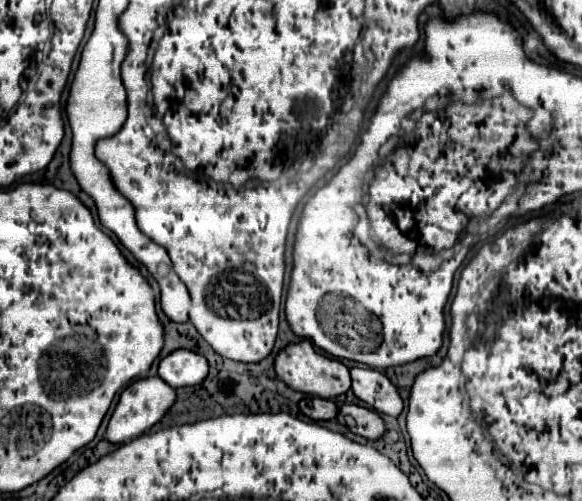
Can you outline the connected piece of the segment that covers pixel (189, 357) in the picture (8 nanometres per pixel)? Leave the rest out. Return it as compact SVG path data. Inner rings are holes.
M176 350L160 362L158 376L172 388L202 384L208 376L208 360L192 350Z

